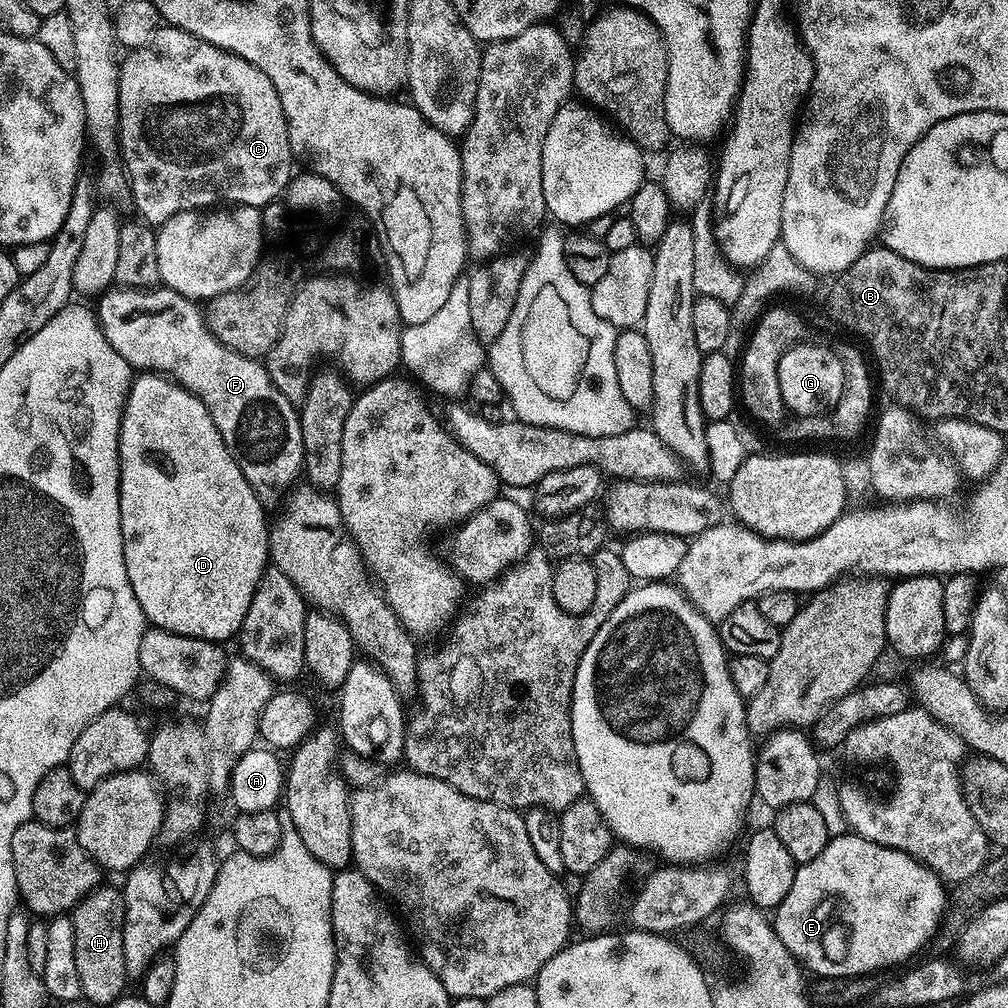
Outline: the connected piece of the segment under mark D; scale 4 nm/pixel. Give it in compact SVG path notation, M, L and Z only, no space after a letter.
M151 370L137 375L128 387L128 397L124 400L124 417L120 419L120 521L122 522L122 542L126 560L126 578L134 590L134 598L138 598L138 606L142 606L145 621L151 627L161 628L179 636L202 638L213 642L225 642L239 633L242 622L246 618L246 610L250 610L250 598L254 598L254 590L262 578L265 568L269 567L268 530L269 521L264 521L264 508L259 496L246 482L238 462L230 454L226 442L222 442L222 434L218 434L218 426L214 426L214 418L210 418L210 410L202 406L202 402L194 394L190 394L181 384Z

